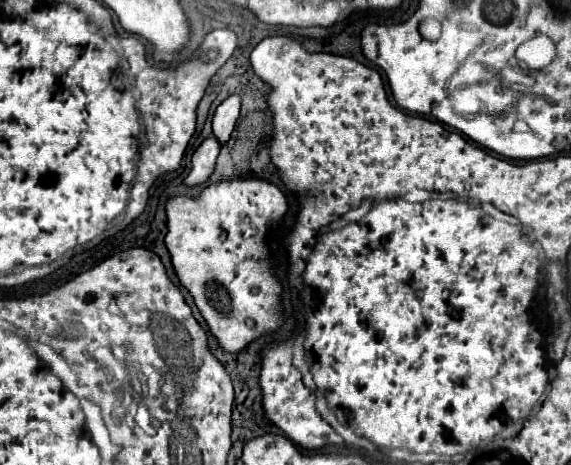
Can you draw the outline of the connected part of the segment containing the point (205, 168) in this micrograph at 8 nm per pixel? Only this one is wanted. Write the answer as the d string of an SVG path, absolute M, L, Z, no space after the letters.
M210 135L194 153L192 157L192 171L188 173L188 177L184 179L184 183L188 187L194 187L194 185L202 185L210 179L212 171L214 171L214 165L216 165L216 157L218 157L218 151L220 151L220 143L214 139L214 135Z

